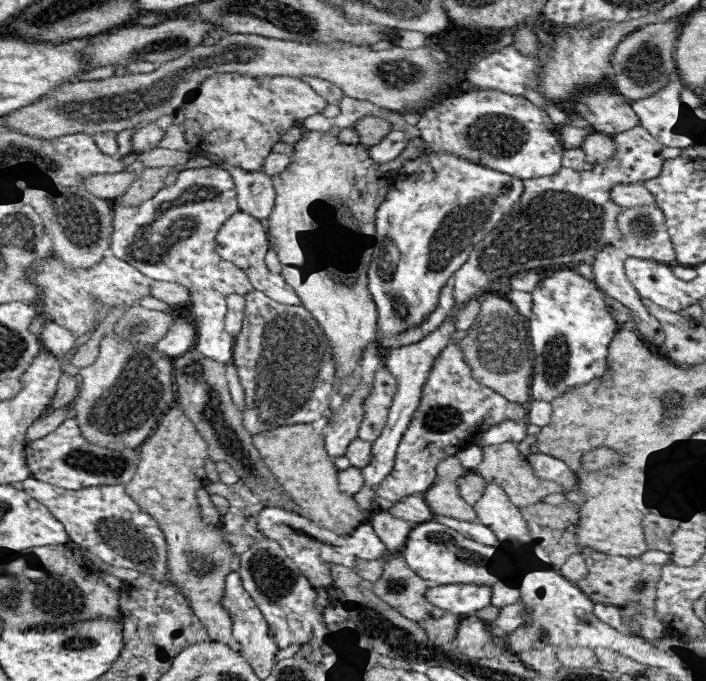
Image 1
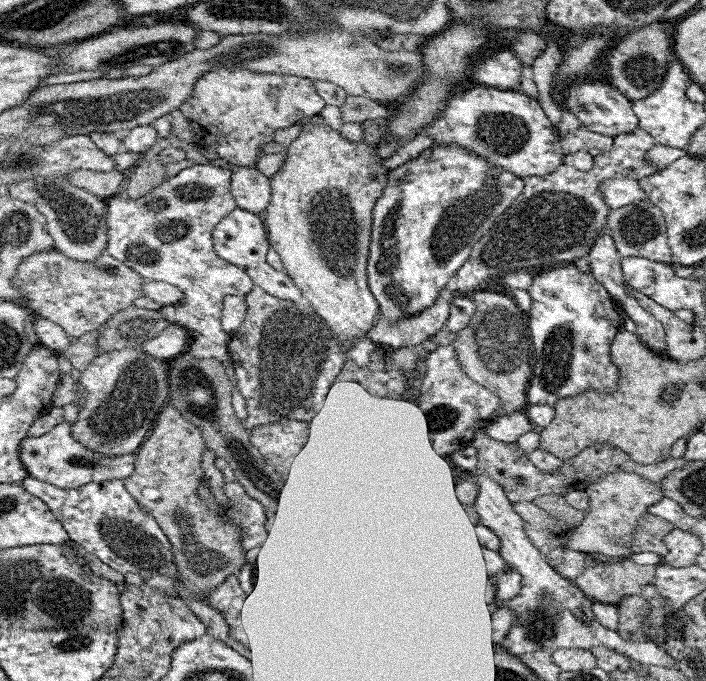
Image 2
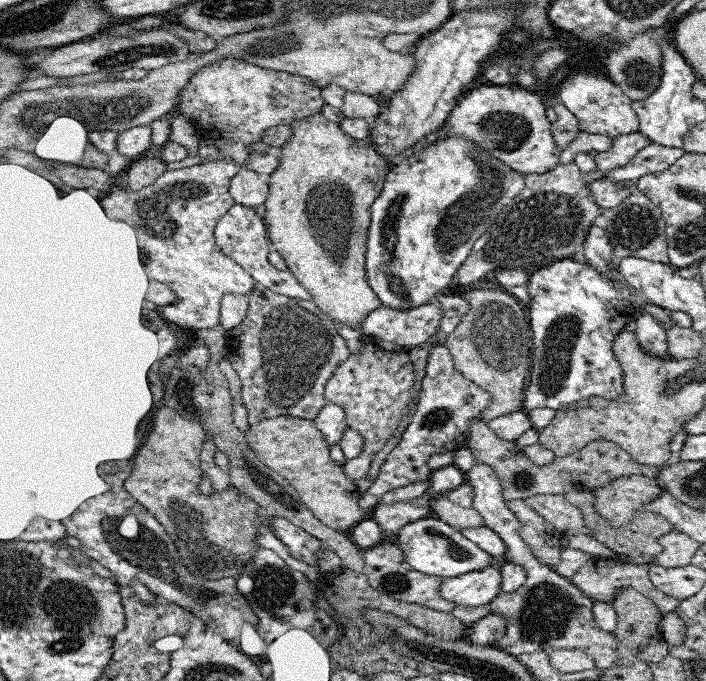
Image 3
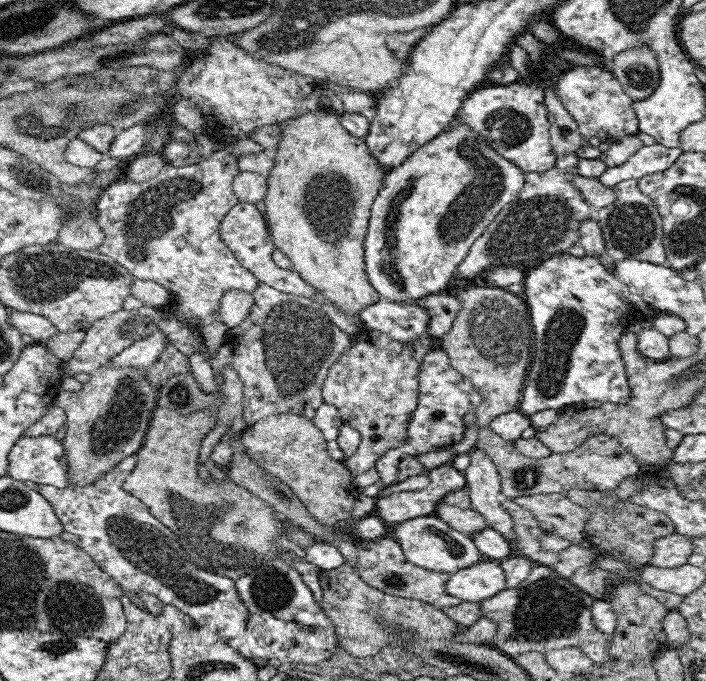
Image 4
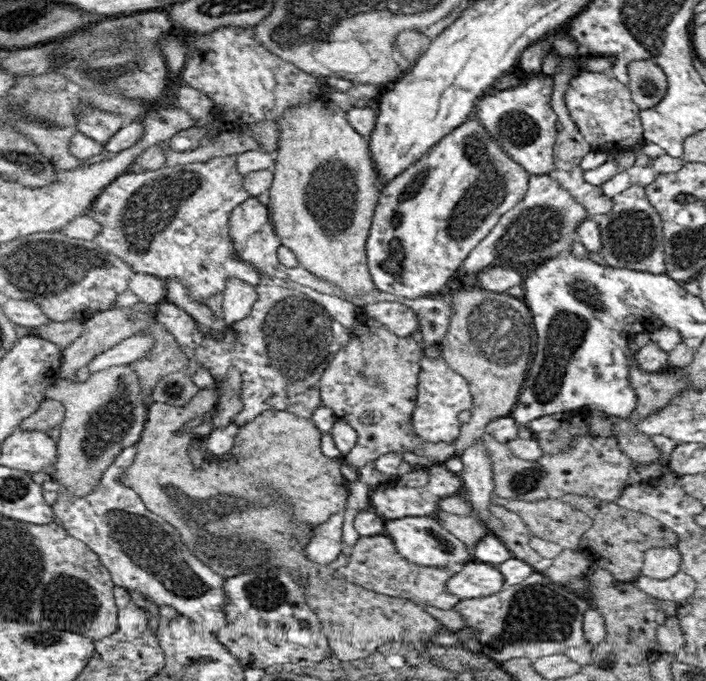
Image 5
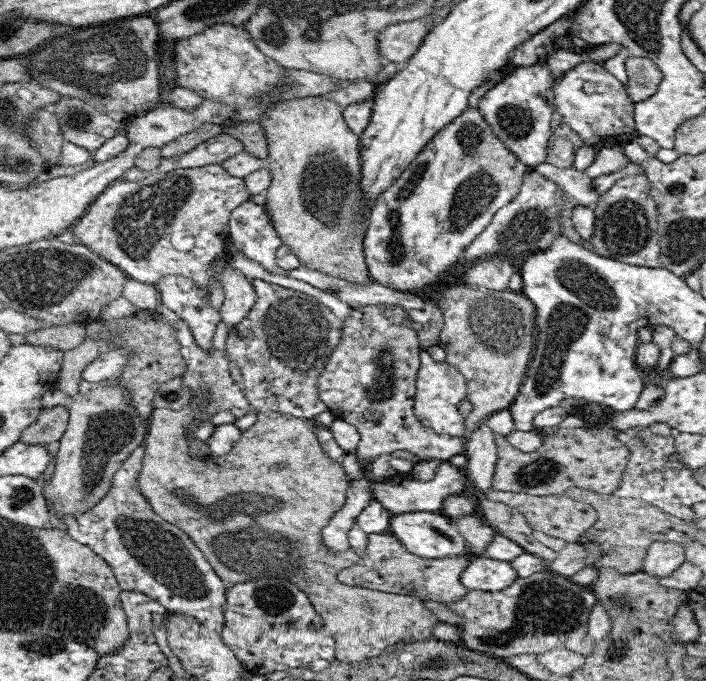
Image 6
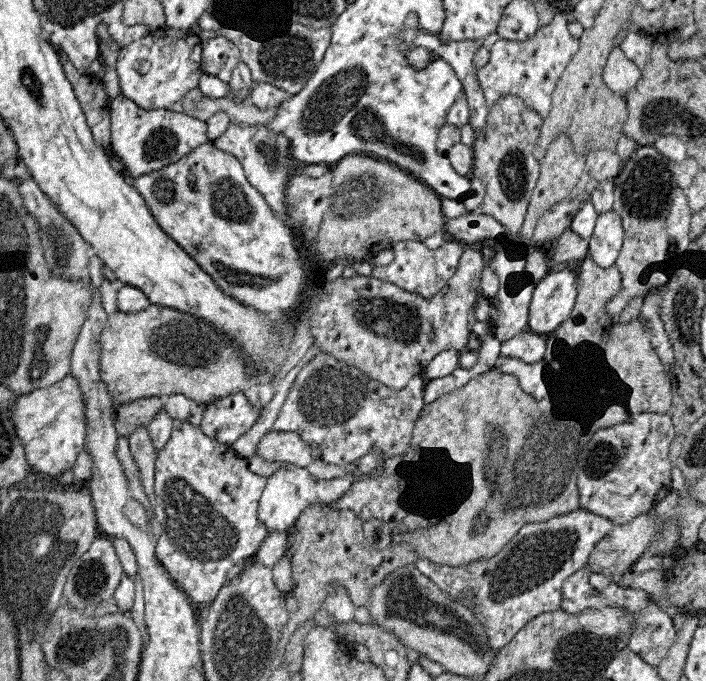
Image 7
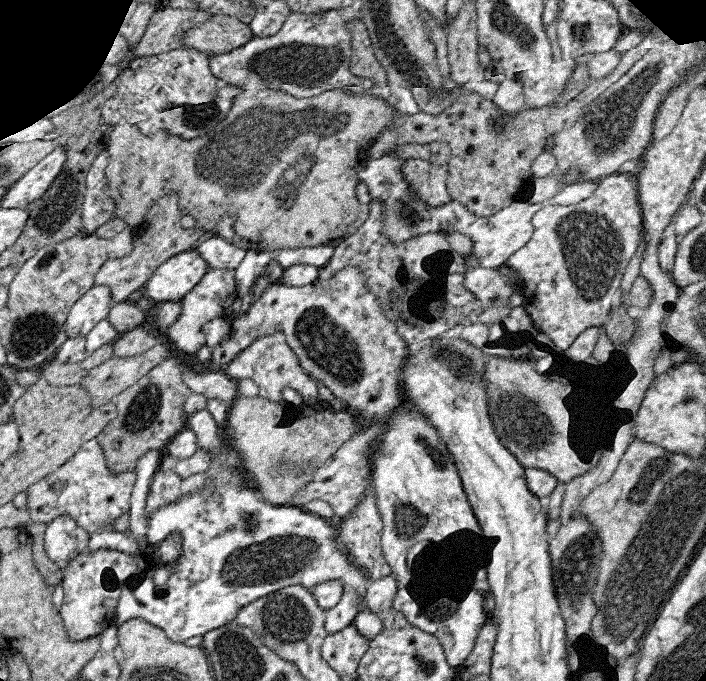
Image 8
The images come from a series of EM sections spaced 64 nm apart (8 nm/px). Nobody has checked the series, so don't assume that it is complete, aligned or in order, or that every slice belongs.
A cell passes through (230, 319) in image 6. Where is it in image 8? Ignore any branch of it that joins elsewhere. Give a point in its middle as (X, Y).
(491, 291)

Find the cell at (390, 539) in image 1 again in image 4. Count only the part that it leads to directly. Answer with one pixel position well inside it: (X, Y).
(400, 506)

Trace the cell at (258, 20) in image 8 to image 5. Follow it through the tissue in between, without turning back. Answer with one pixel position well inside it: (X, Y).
(133, 654)

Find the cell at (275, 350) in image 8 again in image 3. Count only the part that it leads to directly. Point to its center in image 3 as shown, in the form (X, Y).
(442, 423)

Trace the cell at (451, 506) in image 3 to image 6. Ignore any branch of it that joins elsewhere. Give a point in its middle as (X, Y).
(478, 535)

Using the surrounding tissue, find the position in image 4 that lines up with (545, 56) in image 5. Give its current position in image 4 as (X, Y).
(537, 51)

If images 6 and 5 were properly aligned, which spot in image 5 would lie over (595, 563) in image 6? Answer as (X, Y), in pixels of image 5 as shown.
(589, 570)

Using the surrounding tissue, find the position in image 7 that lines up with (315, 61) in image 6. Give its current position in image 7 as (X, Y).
(71, 333)

